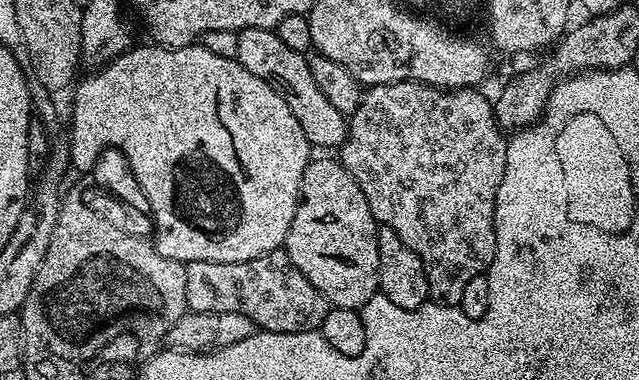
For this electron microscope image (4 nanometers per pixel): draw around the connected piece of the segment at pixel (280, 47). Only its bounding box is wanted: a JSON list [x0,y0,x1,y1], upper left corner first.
[236,27,347,148]

